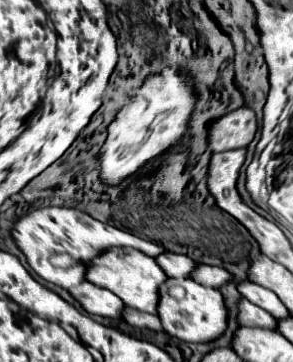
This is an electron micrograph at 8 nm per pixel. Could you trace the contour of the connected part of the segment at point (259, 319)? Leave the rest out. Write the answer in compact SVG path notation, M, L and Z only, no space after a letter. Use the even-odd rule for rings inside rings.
M245 298L237 302L237 322L241 326L259 326L259 328L269 328L269 330L275 328L275 318L269 312L257 308L255 304L247 302Z

